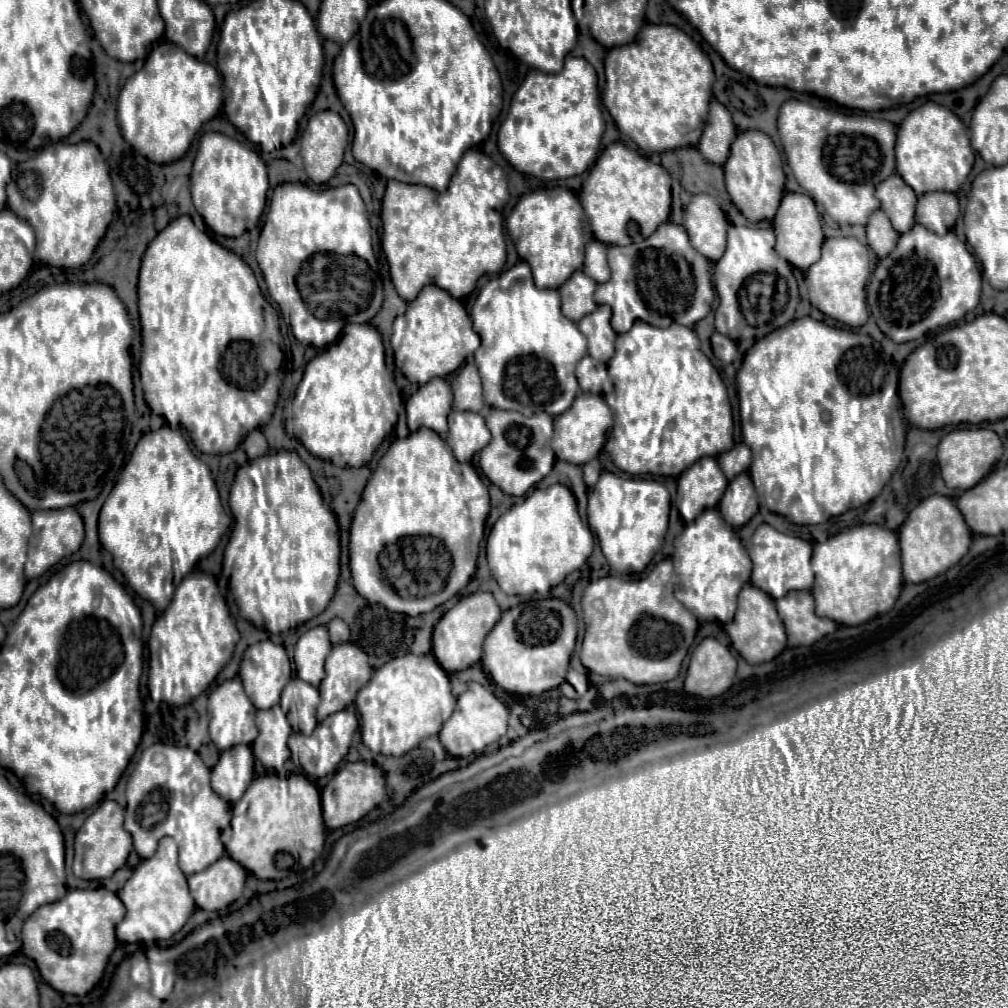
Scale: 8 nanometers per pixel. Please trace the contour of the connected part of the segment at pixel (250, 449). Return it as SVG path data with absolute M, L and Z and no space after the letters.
M254 429L252 433L248 433L246 439L244 439L244 443L242 443L242 449L246 451L248 459L262 457L268 451L268 443L266 443L266 437L262 435L262 431Z

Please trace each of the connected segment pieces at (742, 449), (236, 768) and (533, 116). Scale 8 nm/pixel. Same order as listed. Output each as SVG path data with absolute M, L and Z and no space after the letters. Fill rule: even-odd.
M738 443L730 451L724 451L718 455L718 465L728 479L740 475L742 471L748 471L750 461L752 461L752 453L744 443Z
M234 745L232 749L222 751L218 763L212 767L212 789L226 801L234 803L242 797L250 781L254 779L254 756L249 745Z
M574 55L566 57L564 69L556 75L528 73L498 131L498 147L516 171L542 179L568 179L594 165L604 133L596 83L594 67Z

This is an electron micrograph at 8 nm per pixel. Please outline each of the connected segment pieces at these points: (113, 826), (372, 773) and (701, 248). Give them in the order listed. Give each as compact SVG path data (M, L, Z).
M104 799L100 807L84 821L74 841L74 875L80 879L108 879L126 863L132 851L132 837L124 829L124 809L116 801Z
M366 761L346 763L332 777L334 797L338 803L338 827L356 823L384 799L384 771Z
M698 193L690 199L684 209L684 227L698 253L710 261L718 261L722 257L726 249L728 219L712 195Z

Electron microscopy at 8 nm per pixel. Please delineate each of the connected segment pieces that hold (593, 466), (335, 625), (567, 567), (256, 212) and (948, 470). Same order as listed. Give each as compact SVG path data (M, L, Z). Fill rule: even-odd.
M592 459L592 461L588 461L582 469L584 469L584 481L586 481L586 485L588 485L588 487L594 487L596 481L598 481L598 475L600 475L600 471L602 471L600 461L598 461L598 459Z
M332 619L328 623L328 633L330 633L330 641L336 645L336 643L346 643L350 639L350 631L348 631L348 625L342 621L342 619Z
M556 483L546 489L534 489L522 503L512 505L498 521L494 523L488 539L486 539L486 557L494 579L506 595L528 595L540 593L548 595L550 589L564 581L564 577L576 569L580 569L590 557L594 547L592 531L582 523L576 507L576 499L568 487Z
M216 131L200 137L190 177L190 192L196 211L213 233L238 237L254 228L266 205L266 191L266 163L254 149Z
M956 429L942 437L936 455L946 487L964 491L976 485L982 477L986 477L996 467L1002 455L1002 443L1000 437L990 429Z

